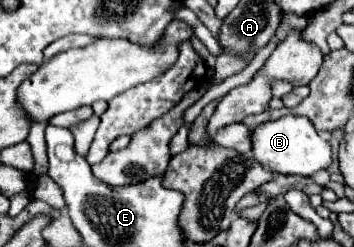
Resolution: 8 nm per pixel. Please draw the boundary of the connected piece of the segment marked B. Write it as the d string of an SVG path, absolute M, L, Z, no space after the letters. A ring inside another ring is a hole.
M283 116L265 122L253 130L251 142L255 160L279 174L313 176L317 170L325 170L331 164L331 144L317 134L315 126L305 116Z

